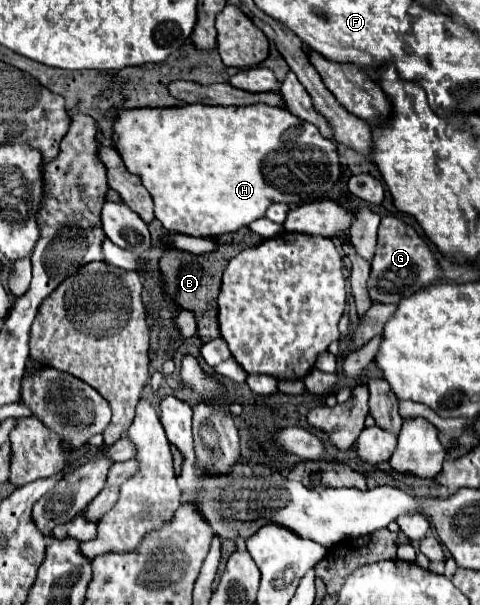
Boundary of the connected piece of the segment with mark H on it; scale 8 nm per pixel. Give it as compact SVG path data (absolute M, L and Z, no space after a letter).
M181 104L181 106L171 106L171 108L137 108L137 110L127 110L119 112L113 124L113 144L117 152L121 154L127 170L135 176L141 178L143 186L149 190L155 202L155 218L163 224L165 230L169 232L183 232L191 236L219 236L225 232L235 232L241 226L249 226L253 220L263 218L265 210L273 202L283 202L287 206L299 206L303 202L313 202L313 188L323 188L325 184L335 184L341 178L341 166L339 166L339 156L335 150L335 144L325 140L317 128L309 126L309 122L299 120L291 112L287 112L281 106L269 106L269 104L253 104L253 106L203 106L203 104Z

